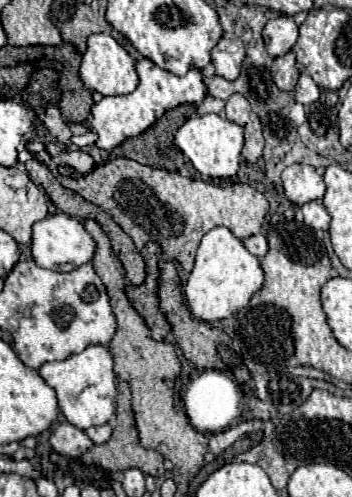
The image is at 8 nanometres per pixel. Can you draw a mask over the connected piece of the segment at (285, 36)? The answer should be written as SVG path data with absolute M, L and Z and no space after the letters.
M277 16L269 20L267 26L263 28L265 46L273 58L289 52L297 42L297 36L299 36L299 28L291 16Z

